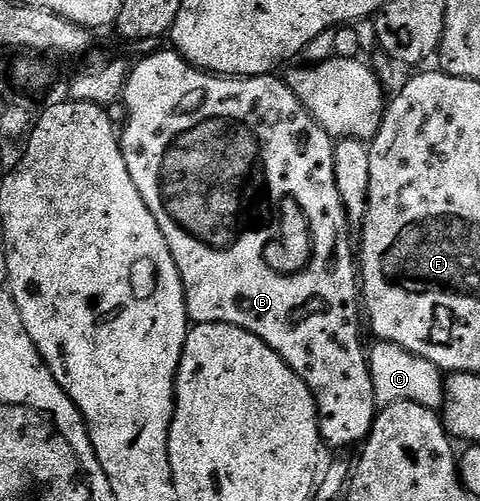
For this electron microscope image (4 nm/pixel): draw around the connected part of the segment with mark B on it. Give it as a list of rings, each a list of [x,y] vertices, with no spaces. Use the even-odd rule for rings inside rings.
[[[173,50],[154,52],[146,56],[135,68],[129,69],[126,87],[122,89],[121,101],[126,104],[127,120],[120,128],[122,153],[128,166],[128,174],[132,174],[132,182],[136,182],[136,190],[140,190],[140,198],[148,210],[152,210],[152,218],[156,218],[156,226],[160,226],[160,234],[164,234],[164,242],[168,242],[168,250],[176,262],[176,270],[182,279],[182,289],[186,295],[186,315],[194,324],[231,324],[237,328],[256,334],[286,365],[308,386],[312,398],[318,407],[318,433],[322,435],[322,444],[330,448],[350,448],[361,445],[370,435],[376,415],[374,403],[374,387],[370,377],[368,352],[362,349],[362,336],[358,333],[358,316],[360,320],[360,272],[356,267],[356,248],[350,245],[352,229],[344,202],[340,202],[340,190],[336,190],[336,166],[334,165],[335,137],[328,135],[318,125],[316,118],[296,98],[285,79],[277,80],[277,75],[268,76],[215,76],[189,64]],[[266,192],[270,195],[271,205],[277,206],[283,200],[295,200],[304,210],[309,225],[312,226],[312,246],[314,254],[310,263],[292,276],[281,276],[268,271],[264,266],[262,251],[267,241],[266,220],[262,215],[266,212]]]

